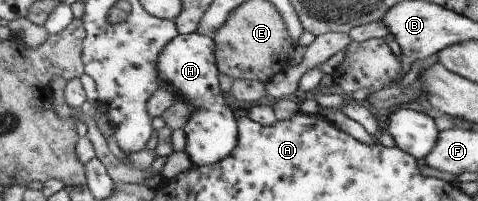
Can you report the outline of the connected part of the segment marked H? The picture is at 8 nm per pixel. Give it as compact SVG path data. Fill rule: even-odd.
M201 32L177 35L161 54L158 70L163 84L171 85L180 98L197 108L189 125L184 128L187 135L185 151L190 156L191 164L197 167L212 166L232 156L240 144L240 130L238 120L235 120L233 110L227 106L223 90L219 88L221 72L216 64L214 37Z

